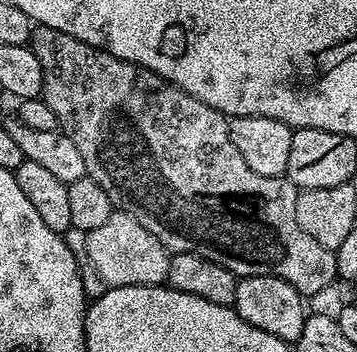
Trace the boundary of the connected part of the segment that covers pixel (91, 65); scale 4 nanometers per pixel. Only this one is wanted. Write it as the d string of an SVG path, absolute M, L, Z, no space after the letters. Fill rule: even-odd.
M37 25L33 29L30 49L34 52L34 56L38 56L38 64L42 64L44 102L50 104L50 109L54 111L57 127L63 130L66 136L70 136L70 140L74 140L78 152L82 155L82 160L86 160L87 177L102 184L102 192L106 192L106 196L110 196L113 207L120 212L130 211L138 220L138 224L142 224L154 236L158 236L158 240L167 250L170 252L188 251L202 256L206 260L214 260L214 264L222 264L222 268L226 268L231 274L240 278L250 276L281 278L286 280L286 284L290 284L301 296L319 292L321 288L331 286L337 281L335 253L322 248L322 244L318 244L318 240L306 236L306 232L302 232L302 228L298 228L298 216L294 216L297 186L293 182L289 182L287 177L258 176L258 172L246 168L246 160L242 160L238 148L234 148L234 144L230 141L228 118L225 114L210 108L210 104L202 104L202 100L190 96L182 88L178 88L162 76L158 76L138 64L122 60L110 52L99 50L96 46L86 44L66 32L58 32L49 26Z

